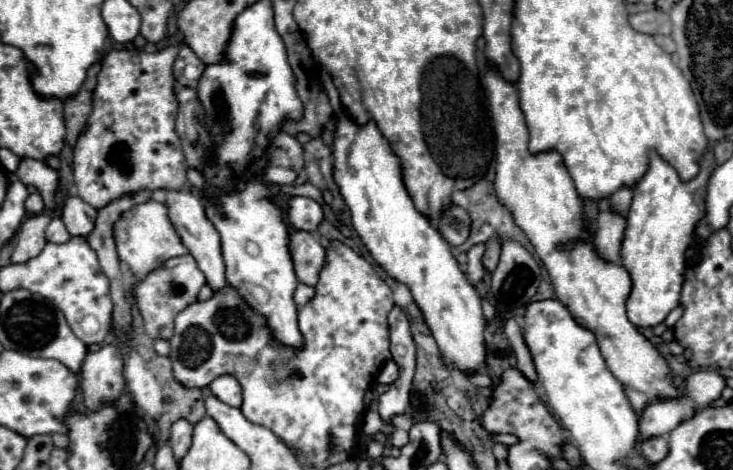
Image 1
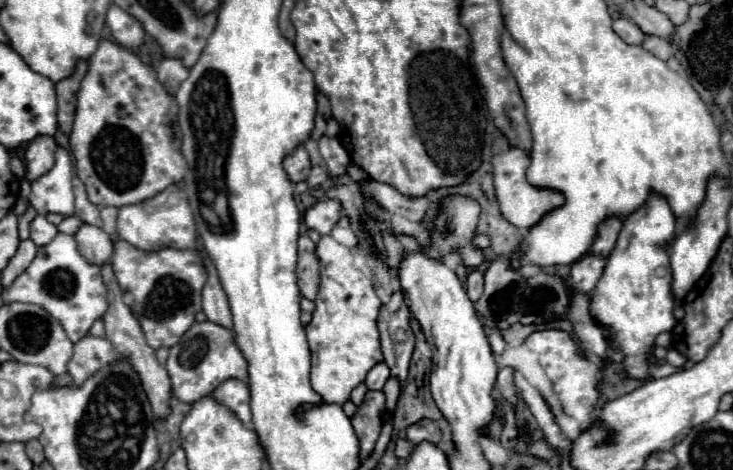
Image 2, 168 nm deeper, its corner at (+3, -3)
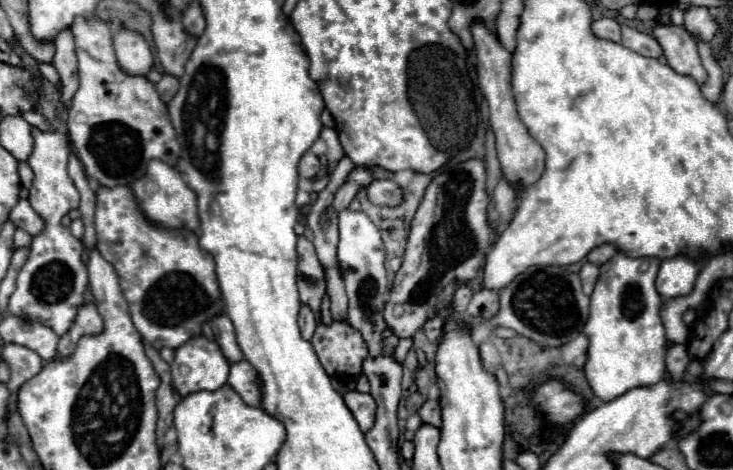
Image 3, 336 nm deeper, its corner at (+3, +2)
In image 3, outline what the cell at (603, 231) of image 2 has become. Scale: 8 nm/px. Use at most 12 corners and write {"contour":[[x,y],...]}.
{"contour":[[609,243],[595,247],[587,261],[603,265],[617,253]]}

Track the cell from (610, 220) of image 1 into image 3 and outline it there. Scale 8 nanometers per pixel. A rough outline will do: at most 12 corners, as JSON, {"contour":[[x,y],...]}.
{"contour":[[583,263],[579,277],[583,291],[591,295],[599,277],[599,265]]}

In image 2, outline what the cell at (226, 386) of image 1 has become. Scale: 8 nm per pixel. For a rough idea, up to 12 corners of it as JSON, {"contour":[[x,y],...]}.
{"contour":[[227,380],[211,396],[251,422],[251,394],[243,380]]}

